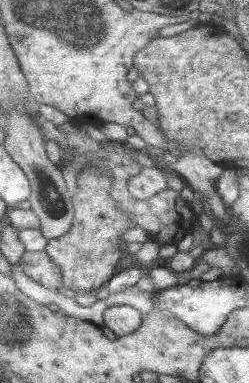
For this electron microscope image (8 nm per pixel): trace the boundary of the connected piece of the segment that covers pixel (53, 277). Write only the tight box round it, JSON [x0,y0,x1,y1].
[20,251,65,292]

